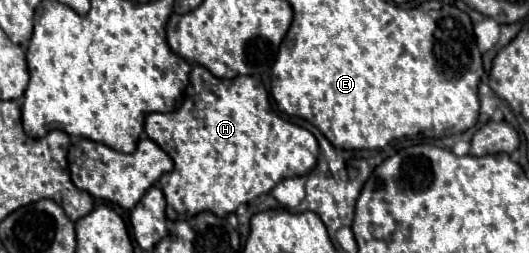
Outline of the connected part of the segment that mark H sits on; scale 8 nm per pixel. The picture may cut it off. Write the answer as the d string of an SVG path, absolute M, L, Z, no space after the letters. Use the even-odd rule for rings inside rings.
M193 66L187 96L181 108L167 114L149 114L145 120L145 132L175 162L175 168L169 174L163 174L159 180L159 186L167 198L169 220L191 220L199 212L213 212L215 216L225 218L241 204L271 192L271 188L283 178L307 176L315 168L319 156L315 136L309 130L283 120L269 104L269 94L259 80L253 76L221 80L203 66Z

